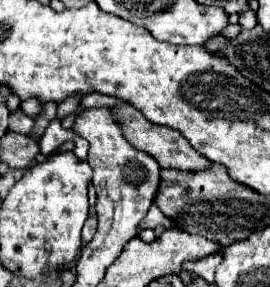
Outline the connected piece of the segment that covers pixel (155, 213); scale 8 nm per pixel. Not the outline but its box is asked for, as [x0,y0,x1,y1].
[138,205,174,231]

